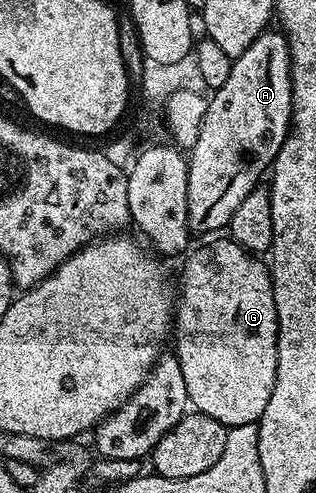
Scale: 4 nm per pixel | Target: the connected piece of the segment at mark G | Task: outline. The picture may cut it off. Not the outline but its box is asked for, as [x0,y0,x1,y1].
[173,239,279,427]

